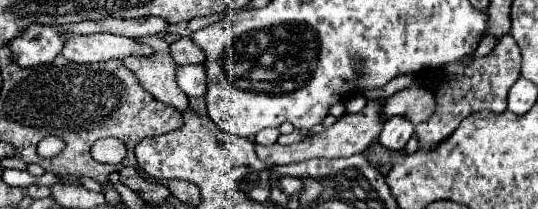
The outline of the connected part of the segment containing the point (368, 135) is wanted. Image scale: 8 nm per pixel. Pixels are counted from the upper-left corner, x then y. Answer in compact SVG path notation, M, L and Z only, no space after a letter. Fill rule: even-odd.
M367 100L367 106L357 112L357 114L345 114L337 118L337 122L329 128L325 128L321 134L315 134L303 142L281 146L281 144L271 144L271 146L261 146L255 144L257 156L273 166L273 164L293 164L293 162L303 162L311 158L343 158L343 156L353 156L361 154L371 142L377 140L377 134L381 134L381 126L385 124L385 118L381 114L381 104L383 100Z

